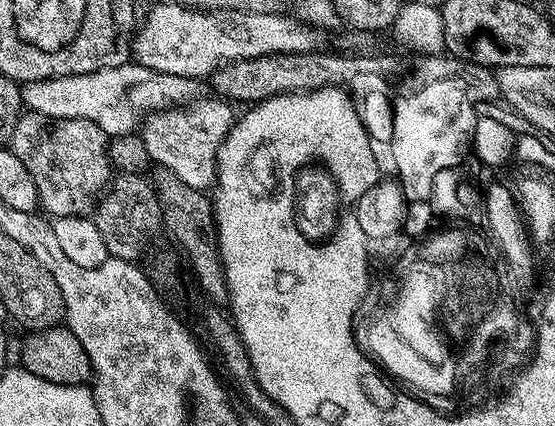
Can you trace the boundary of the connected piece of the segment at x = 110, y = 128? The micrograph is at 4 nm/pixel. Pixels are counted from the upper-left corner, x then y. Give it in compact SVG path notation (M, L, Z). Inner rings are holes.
M130 60L121 66L90 74L68 74L27 82L20 89L26 111L59 120L91 120L91 124L99 124L99 128L112 139L134 133L142 125L144 114L152 115L197 102L202 93L201 86L198 79L155 72Z

